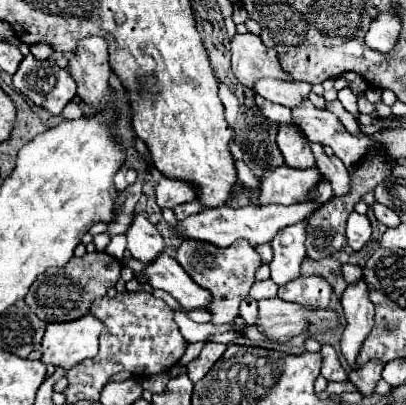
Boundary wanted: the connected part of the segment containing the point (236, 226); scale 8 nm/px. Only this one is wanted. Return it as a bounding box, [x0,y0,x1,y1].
[177,176,333,248]

